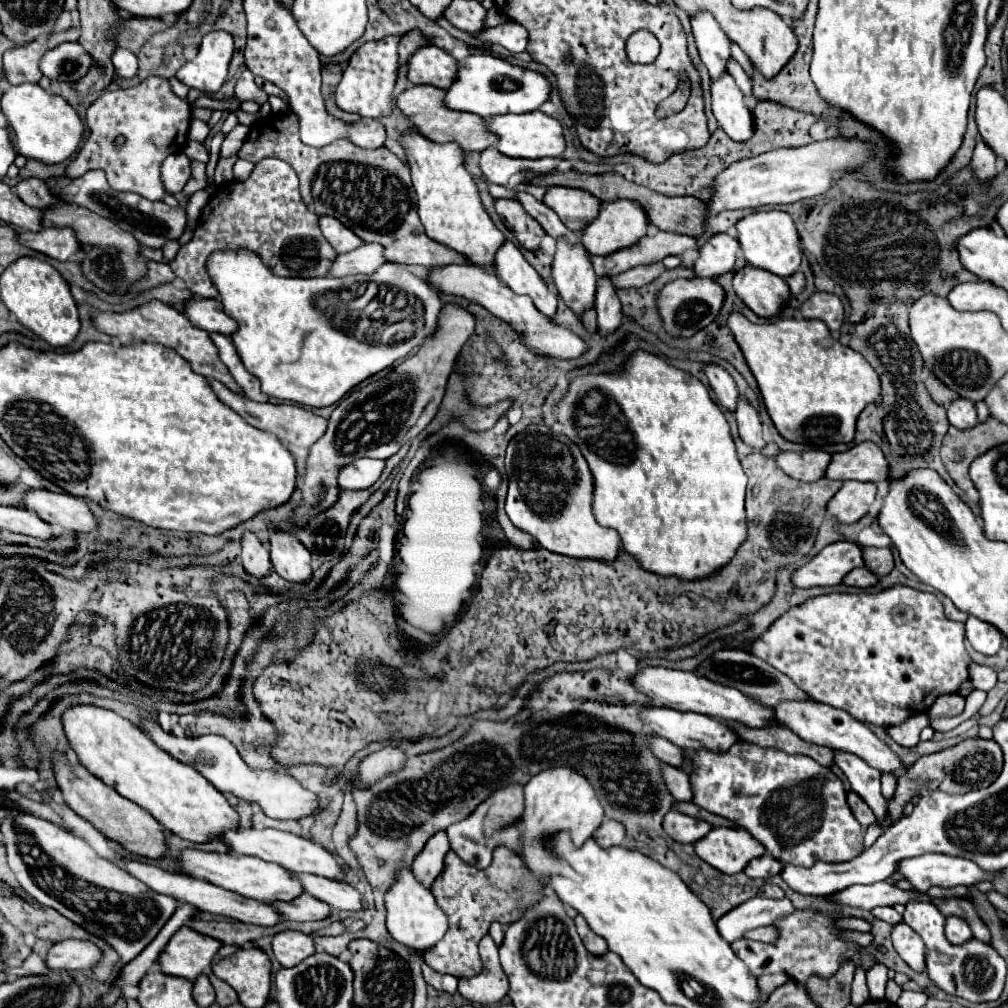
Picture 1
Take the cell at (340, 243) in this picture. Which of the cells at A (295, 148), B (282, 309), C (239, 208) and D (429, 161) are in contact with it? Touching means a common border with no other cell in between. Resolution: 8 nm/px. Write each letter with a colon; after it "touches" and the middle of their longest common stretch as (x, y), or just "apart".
A: touches (344, 224)
B: apart
C: touches (324, 236)
D: apart

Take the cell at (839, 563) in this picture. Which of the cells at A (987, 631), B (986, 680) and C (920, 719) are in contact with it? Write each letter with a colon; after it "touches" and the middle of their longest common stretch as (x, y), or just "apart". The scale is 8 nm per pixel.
A: apart
B: apart
C: apart

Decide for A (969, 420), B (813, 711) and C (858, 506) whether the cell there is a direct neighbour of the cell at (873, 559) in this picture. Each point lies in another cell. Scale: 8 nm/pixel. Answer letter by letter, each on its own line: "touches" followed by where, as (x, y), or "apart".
A: apart
B: apart
C: apart

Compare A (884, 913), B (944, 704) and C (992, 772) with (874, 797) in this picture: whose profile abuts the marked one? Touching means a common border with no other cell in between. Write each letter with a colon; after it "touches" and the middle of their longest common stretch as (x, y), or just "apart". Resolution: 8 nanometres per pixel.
A: apart
B: apart
C: touches (887, 808)

